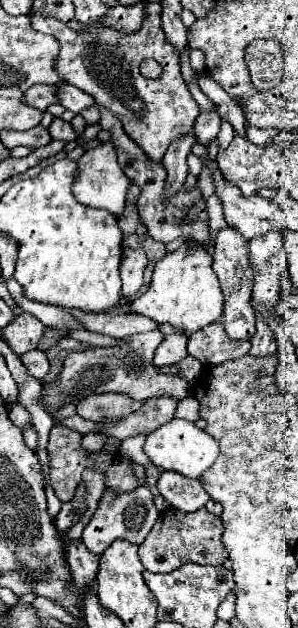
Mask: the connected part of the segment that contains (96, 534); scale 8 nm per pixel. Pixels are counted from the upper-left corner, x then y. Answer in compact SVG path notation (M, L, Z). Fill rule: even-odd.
M146 485L136 487L136 491L132 491L132 493L122 493L122 495L106 493L106 495L102 495L92 521L86 525L86 529L82 533L82 543L88 547L88 551L92 551L96 555L102 555L110 547L110 543L116 539L126 539L130 543L140 545L146 539L146 535L150 533L156 519L158 519L158 509L154 507L152 493Z

